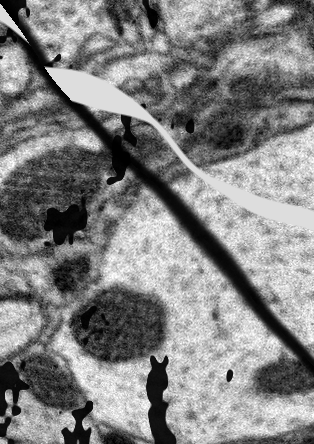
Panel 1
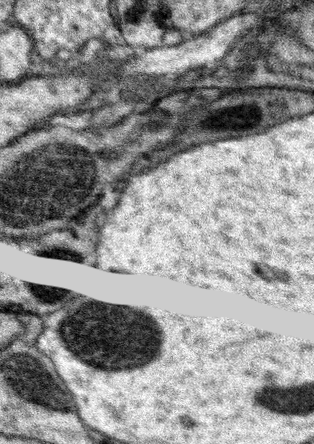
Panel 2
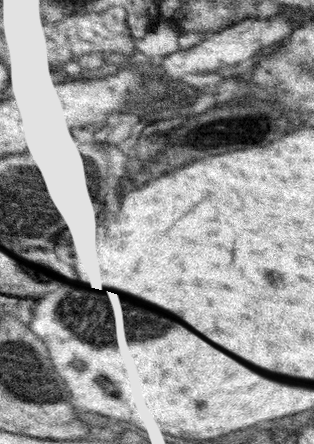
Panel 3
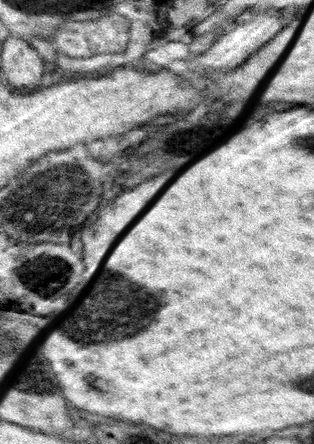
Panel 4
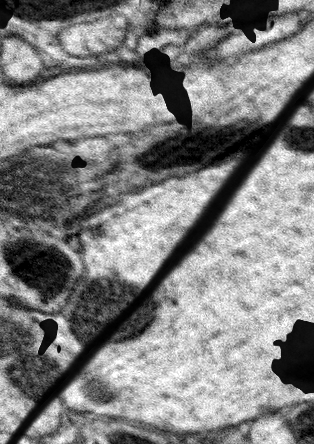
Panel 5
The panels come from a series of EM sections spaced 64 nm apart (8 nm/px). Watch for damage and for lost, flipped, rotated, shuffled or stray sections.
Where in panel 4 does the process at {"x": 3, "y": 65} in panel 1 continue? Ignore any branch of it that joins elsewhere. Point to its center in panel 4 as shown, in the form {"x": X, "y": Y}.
{"x": 21, "y": 65}

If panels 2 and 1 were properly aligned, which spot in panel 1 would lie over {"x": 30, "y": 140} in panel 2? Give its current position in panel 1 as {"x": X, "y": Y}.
{"x": 33, "y": 147}

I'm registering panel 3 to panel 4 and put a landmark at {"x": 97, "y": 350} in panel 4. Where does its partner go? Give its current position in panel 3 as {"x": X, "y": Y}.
{"x": 112, "y": 351}

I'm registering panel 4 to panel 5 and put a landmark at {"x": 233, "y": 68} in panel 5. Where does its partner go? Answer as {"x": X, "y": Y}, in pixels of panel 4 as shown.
{"x": 236, "y": 63}

